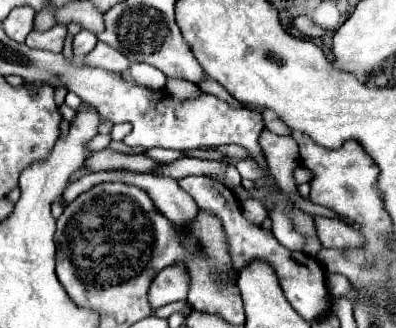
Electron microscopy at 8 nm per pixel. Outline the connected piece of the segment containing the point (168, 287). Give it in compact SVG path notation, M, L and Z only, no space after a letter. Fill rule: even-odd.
M182 266L164 268L150 284L148 304L152 310L156 310L170 302L186 300L186 294L188 294L188 278Z

